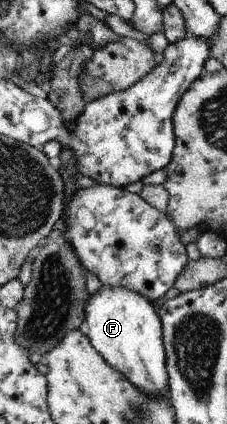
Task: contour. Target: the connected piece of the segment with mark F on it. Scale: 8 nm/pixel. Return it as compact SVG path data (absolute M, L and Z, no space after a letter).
M101 287L86 304L85 333L90 337L95 350L115 370L124 374L140 391L151 397L169 397L170 377L166 369L166 349L162 339L162 322L159 322L159 314L155 308L147 302L145 296L127 287Z

